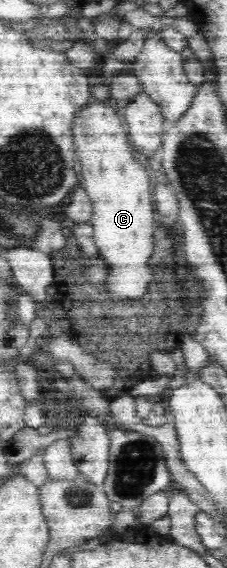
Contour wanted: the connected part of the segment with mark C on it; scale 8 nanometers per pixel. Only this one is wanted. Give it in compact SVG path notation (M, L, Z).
M112 102L89 103L85 110L79 114L73 135L77 142L77 153L81 161L80 188L89 195L92 210L93 242L99 256L107 264L107 278L105 278L105 289L115 299L129 298L137 300L149 292L151 282L155 282L156 274L151 265L151 255L154 251L154 237L157 223L153 214L153 200L149 190L149 171L132 156L133 145L129 143L128 130L122 117L112 109Z

